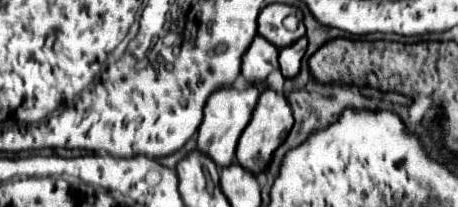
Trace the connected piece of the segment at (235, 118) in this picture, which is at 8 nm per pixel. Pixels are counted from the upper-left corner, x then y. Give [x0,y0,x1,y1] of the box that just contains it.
[197,85,259,167]

